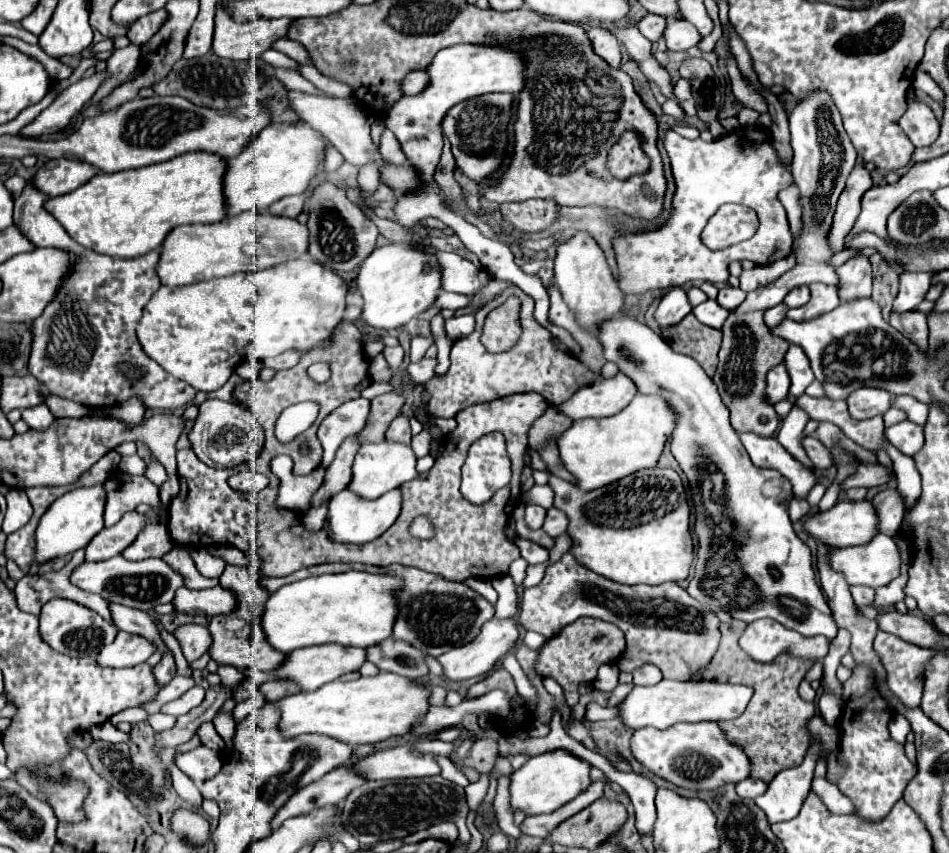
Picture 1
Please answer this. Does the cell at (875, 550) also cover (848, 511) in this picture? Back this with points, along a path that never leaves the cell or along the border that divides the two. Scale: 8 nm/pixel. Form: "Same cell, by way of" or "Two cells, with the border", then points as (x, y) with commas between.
Two cells, with the border (832, 549), (848, 548), (851, 546), (860, 546), (866, 544), (867, 542), (870, 542), (878, 533), (880, 533)

